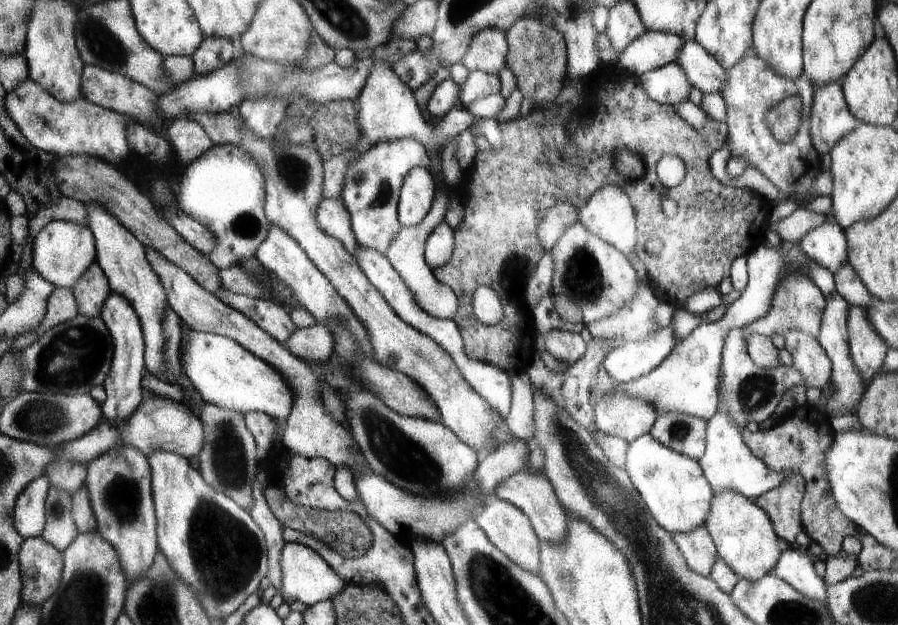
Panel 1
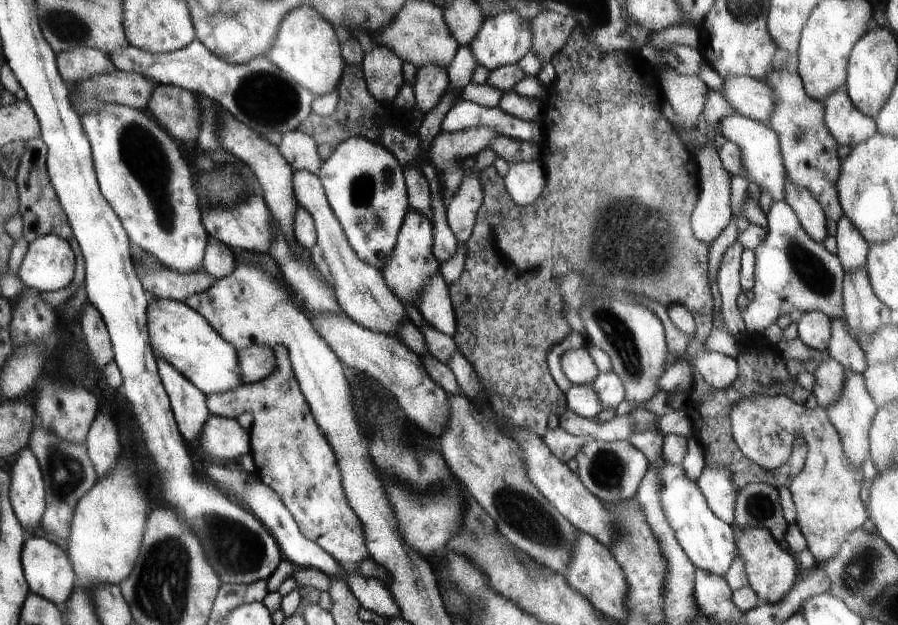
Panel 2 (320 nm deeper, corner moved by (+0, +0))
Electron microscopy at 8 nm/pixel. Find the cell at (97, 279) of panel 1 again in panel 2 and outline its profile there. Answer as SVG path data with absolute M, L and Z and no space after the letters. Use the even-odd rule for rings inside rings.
M90 304L84 308L80 324L86 346L88 346L88 353L91 356L91 362L102 373L104 366L112 362L115 355L104 319L96 310L96 307Z

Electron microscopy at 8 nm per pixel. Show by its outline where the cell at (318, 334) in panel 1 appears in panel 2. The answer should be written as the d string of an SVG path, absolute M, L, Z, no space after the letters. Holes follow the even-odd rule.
M250 345L248 348L238 350L240 370L242 370L242 383L257 383L272 374L277 368L273 349L260 345Z

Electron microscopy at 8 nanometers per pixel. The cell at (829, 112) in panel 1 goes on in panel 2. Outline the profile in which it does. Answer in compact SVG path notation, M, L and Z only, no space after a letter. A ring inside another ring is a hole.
M840 90L828 96L823 104L825 123L834 140L853 148L878 132L876 120L862 113L848 95Z

